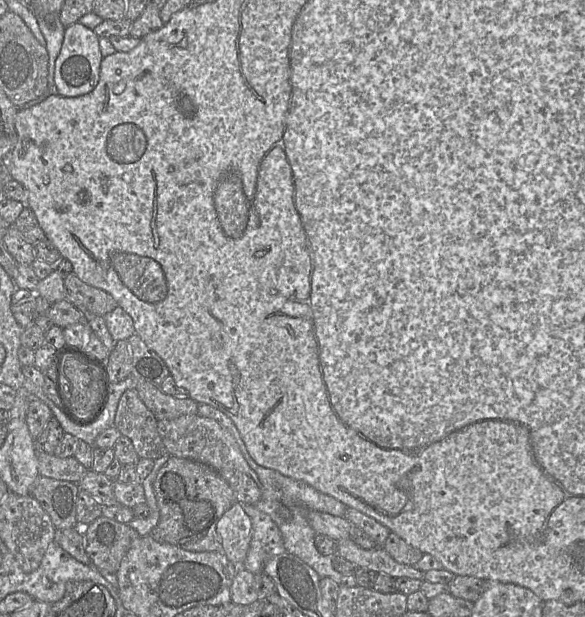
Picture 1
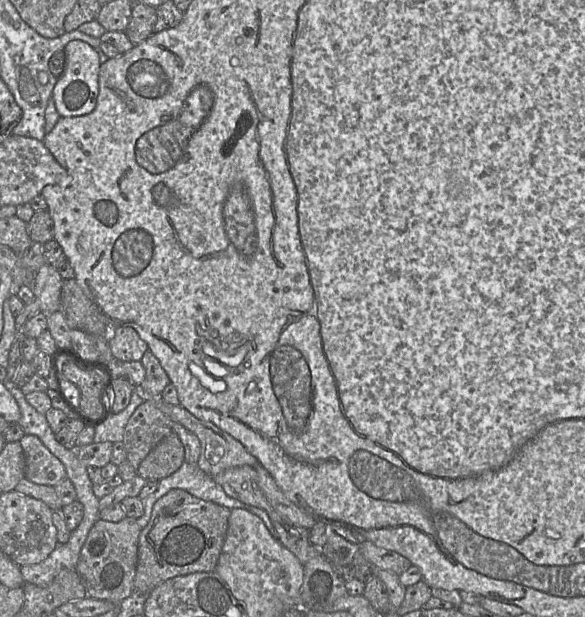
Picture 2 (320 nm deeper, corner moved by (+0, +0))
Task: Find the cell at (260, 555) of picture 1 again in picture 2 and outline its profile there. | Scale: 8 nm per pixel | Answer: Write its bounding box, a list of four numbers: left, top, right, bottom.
[137,461,277,538]

